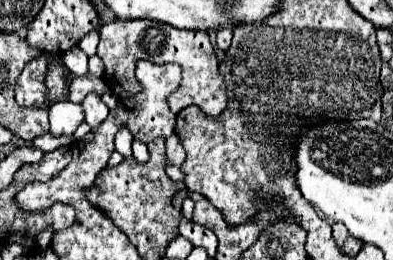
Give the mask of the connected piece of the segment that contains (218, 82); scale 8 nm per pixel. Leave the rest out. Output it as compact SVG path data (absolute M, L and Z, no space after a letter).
M114 20L100 28L98 56L106 66L104 70L106 84L120 98L128 98L140 90L138 88L140 82L134 78L134 66L138 60L150 60L156 64L176 62L182 66L182 86L168 98L168 106L174 114L178 114L190 104L200 106L202 112L206 112L208 116L218 116L226 108L224 80L218 72L218 58L214 56L214 48L210 44L208 32L180 30L150 20L126 20L126 22Z

